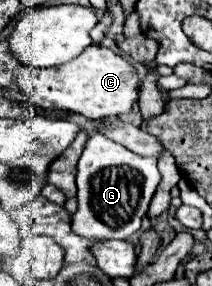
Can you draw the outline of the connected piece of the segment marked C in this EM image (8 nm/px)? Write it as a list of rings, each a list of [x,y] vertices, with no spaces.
[[[102,45],[86,47],[76,59],[60,67],[36,69],[20,65],[16,87],[28,97],[30,103],[46,109],[66,109],[80,113],[88,119],[102,119],[110,115],[124,115],[138,99],[138,75],[134,67],[112,49]]]

